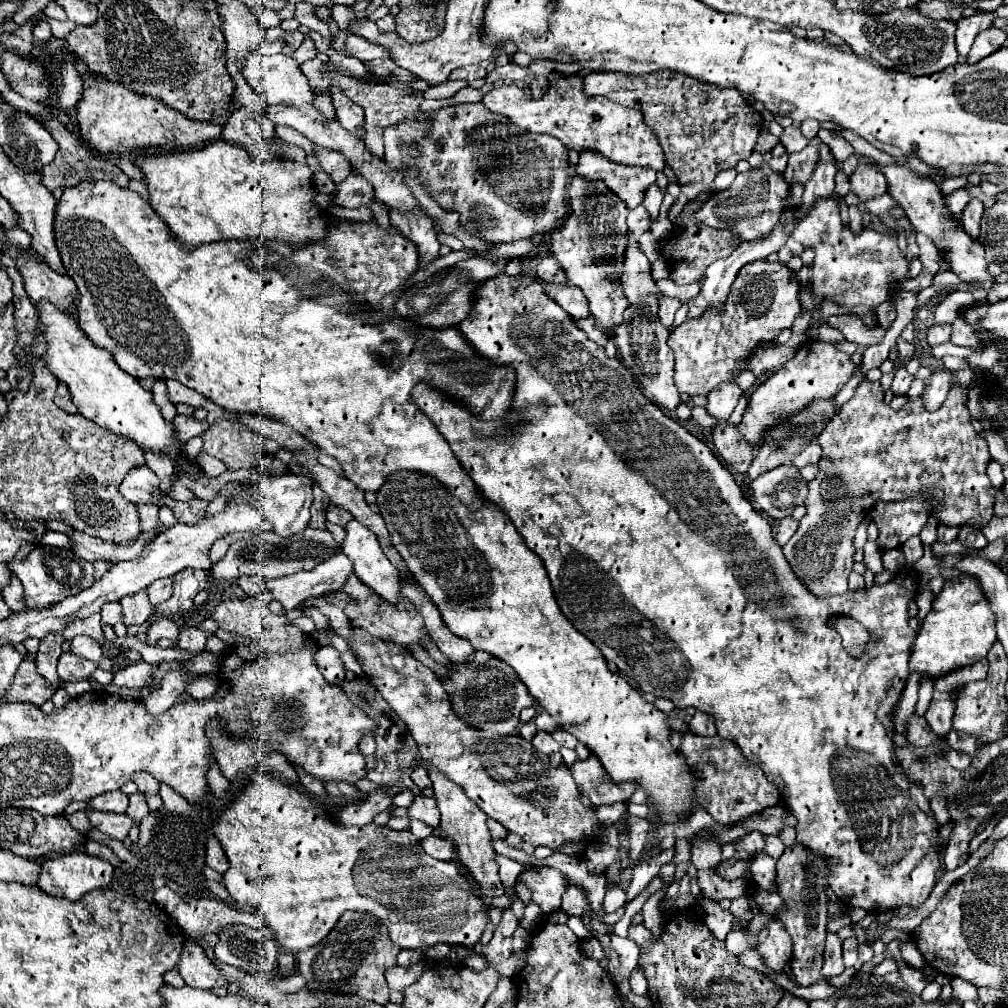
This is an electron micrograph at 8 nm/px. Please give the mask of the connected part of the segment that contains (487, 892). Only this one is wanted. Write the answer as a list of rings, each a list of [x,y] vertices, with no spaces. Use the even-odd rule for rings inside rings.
[[[428,769],[428,773],[430,773],[430,779],[434,783],[434,797],[438,801],[438,811],[442,815],[440,831],[446,839],[450,839],[454,843],[458,861],[468,869],[470,877],[480,885],[482,897],[504,895],[504,887],[502,887],[500,877],[498,877],[498,865],[494,861],[496,851],[492,849],[492,843],[490,843],[492,837],[490,837],[488,827],[486,827],[488,815],[484,815],[484,811],[480,811],[480,807],[476,807],[476,803],[472,803],[472,799],[468,799],[464,795],[462,787],[452,783],[444,773],[440,773],[438,769]]]

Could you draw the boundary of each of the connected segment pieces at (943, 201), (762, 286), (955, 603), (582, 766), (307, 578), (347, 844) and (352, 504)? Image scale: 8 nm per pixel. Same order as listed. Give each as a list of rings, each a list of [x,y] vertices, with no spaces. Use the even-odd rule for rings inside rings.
[[[886,165],[882,167],[884,175],[888,179],[888,193],[890,197],[906,211],[906,217],[914,225],[916,231],[926,233],[932,243],[940,249],[942,259],[950,265],[950,269],[962,279],[962,281],[976,281],[984,289],[990,289],[994,277],[986,271],[986,261],[984,261],[984,247],[964,231],[962,223],[950,213],[948,209],[948,199],[946,195],[938,189],[938,185],[932,179],[924,179],[916,173],[912,173],[904,165]]]
[[[754,261],[748,263],[736,277],[736,281],[730,287],[732,297],[724,301],[722,309],[710,307],[700,319],[688,319],[682,325],[678,325],[668,339],[668,347],[676,355],[676,369],[674,369],[674,383],[680,393],[686,393],[690,397],[694,395],[708,395],[714,387],[732,381],[732,375],[742,371],[746,367],[746,359],[752,355],[752,351],[764,343],[778,337],[778,333],[786,327],[792,327],[794,317],[800,313],[800,285],[796,279],[796,273],[790,271],[782,263],[768,263],[768,261]]]
[[[956,571],[956,577],[948,579],[942,591],[936,595],[932,611],[926,615],[922,627],[918,629],[918,637],[912,645],[910,671],[940,677],[956,667],[976,663],[976,659],[984,659],[994,641],[996,617],[986,593],[980,587],[980,581],[974,575]]]
[[[594,755],[584,761],[576,761],[574,765],[570,765],[570,771],[582,797],[590,799],[592,805],[612,805],[618,801],[626,803],[636,791],[636,785],[632,783],[612,783],[612,779],[608,779],[608,773]]]
[[[336,553],[322,561],[312,571],[300,571],[280,579],[268,579],[266,589],[284,609],[294,609],[308,595],[324,595],[328,591],[344,587],[352,573],[352,561],[344,553]]]
[[[256,775],[212,827],[230,861],[230,869],[224,873],[224,887],[234,901],[262,913],[274,939],[284,949],[298,953],[320,943],[348,907],[374,909],[370,913],[384,923],[390,941],[402,949],[428,951],[434,943],[474,945],[480,941],[486,927],[486,903],[476,895],[454,861],[438,861],[426,855],[410,831],[392,831],[374,823],[340,829],[332,820],[331,814],[322,806],[312,805],[300,789],[288,787],[288,783],[272,779],[272,775]],[[348,899],[354,899],[354,905],[348,905]]]
[[[308,455],[304,457],[304,461],[300,463],[308,463],[308,467],[312,467],[312,473],[316,475],[316,479],[320,479],[320,487],[324,487],[324,493],[330,497],[332,503],[348,509],[356,519],[360,519],[362,523],[366,523],[378,537],[382,551],[386,553],[386,557],[390,559],[390,563],[402,571],[406,567],[406,561],[396,553],[396,547],[390,541],[390,533],[386,529],[386,523],[382,519],[380,513],[374,513],[368,503],[364,501],[364,491],[360,491],[356,485],[352,485],[346,477],[336,475],[332,469],[318,465],[316,457]]]

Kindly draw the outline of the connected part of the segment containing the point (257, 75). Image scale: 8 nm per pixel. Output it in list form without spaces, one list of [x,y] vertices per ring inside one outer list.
[[[250,53],[244,61],[242,75],[248,79],[248,83],[254,87],[254,91],[264,97],[266,105],[270,105],[270,107],[272,105],[286,105],[286,107],[304,109],[304,107],[310,107],[314,101],[314,95],[308,87],[308,81],[304,79],[304,73],[300,71],[294,57],[288,57],[288,55],[264,57],[260,53]]]

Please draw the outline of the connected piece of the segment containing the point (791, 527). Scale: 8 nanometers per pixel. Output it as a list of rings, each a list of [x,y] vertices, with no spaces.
[[[784,517],[784,519],[780,521],[780,525],[778,525],[776,541],[778,541],[780,545],[784,545],[784,543],[796,533],[796,529],[798,529],[798,521],[796,521],[794,517]]]

